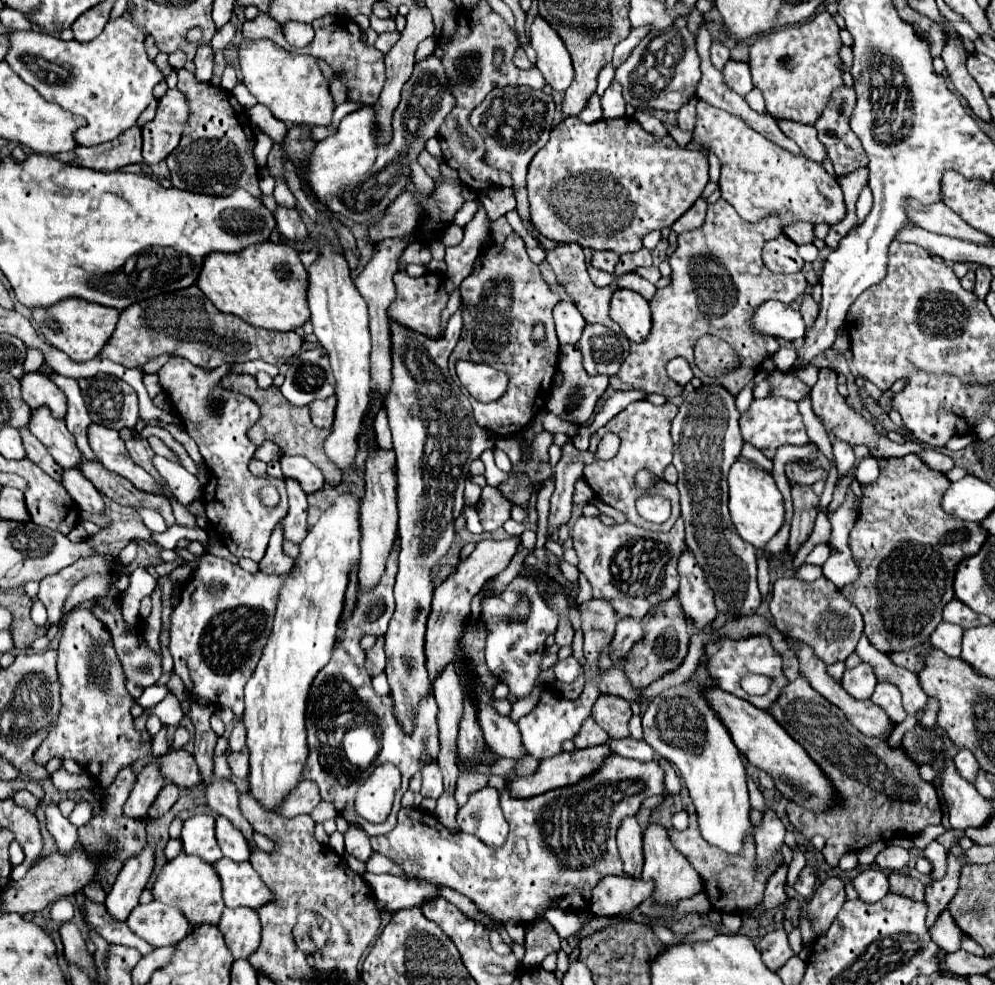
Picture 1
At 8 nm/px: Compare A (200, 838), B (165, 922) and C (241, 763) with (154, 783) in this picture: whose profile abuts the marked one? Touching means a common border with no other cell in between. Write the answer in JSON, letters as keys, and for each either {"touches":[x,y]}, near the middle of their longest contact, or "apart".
{"A":"apart","B":"apart","C":"apart"}

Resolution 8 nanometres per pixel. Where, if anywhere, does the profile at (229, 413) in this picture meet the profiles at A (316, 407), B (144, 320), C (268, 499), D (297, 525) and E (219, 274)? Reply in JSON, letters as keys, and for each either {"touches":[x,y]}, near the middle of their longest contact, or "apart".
{"A":"apart","B":{"touches":[203,368]},"C":{"touches":[278,492]},"D":{"touches":[288,500]},"E":"apart"}

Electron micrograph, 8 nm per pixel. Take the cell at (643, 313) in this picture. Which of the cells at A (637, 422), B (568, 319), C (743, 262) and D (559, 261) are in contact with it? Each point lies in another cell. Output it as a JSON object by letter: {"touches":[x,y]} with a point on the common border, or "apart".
{"A":"apart","B":"apart","C":{"touches":[650,327]},"D":{"touches":[609,306]}}

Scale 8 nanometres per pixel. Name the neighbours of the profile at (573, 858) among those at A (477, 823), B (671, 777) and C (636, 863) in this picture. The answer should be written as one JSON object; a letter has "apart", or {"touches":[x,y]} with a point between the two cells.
{"A":{"touches":[483,840]},"B":{"touches":[664,775]},"C":{"touches":[617,844]}}

